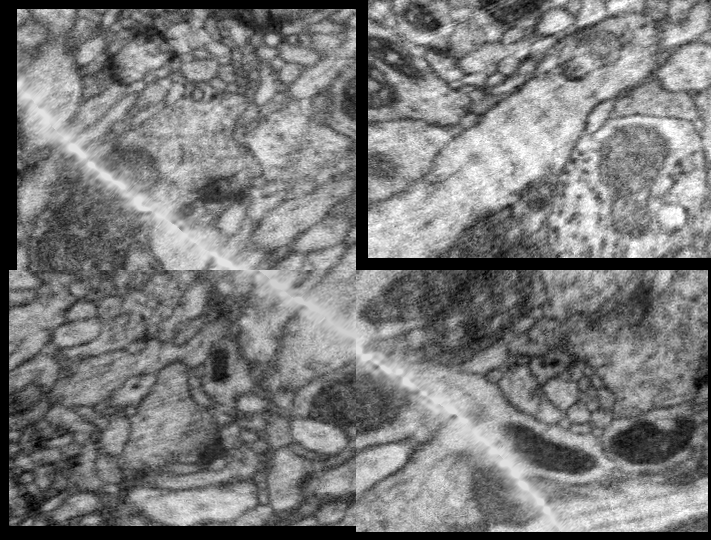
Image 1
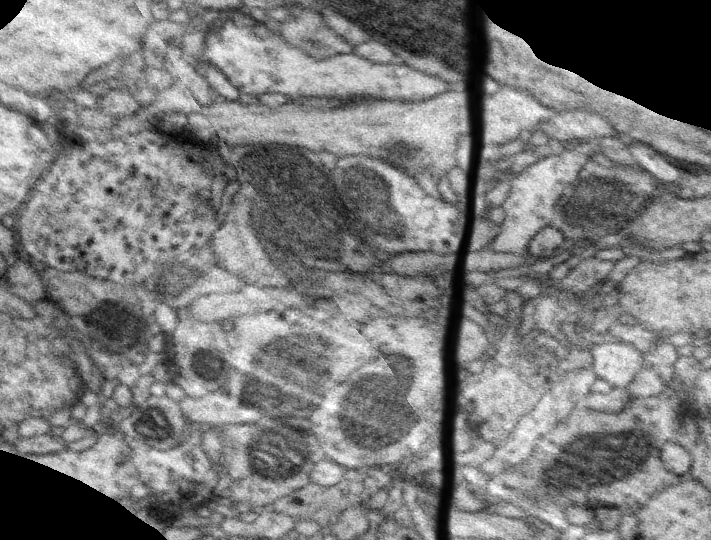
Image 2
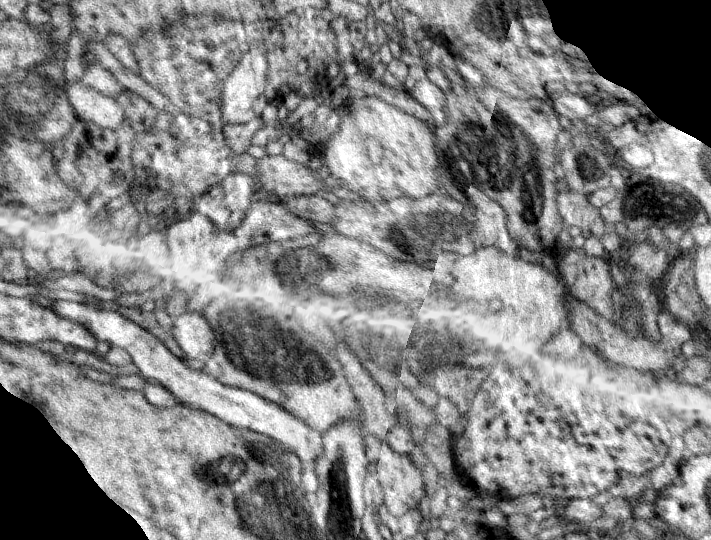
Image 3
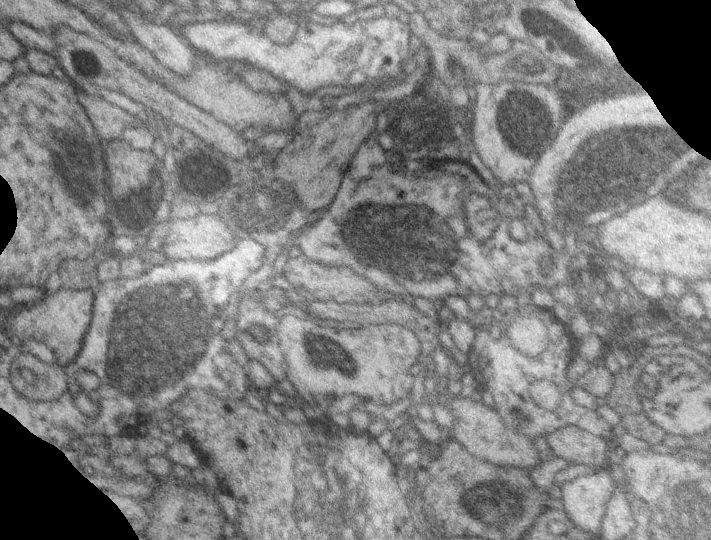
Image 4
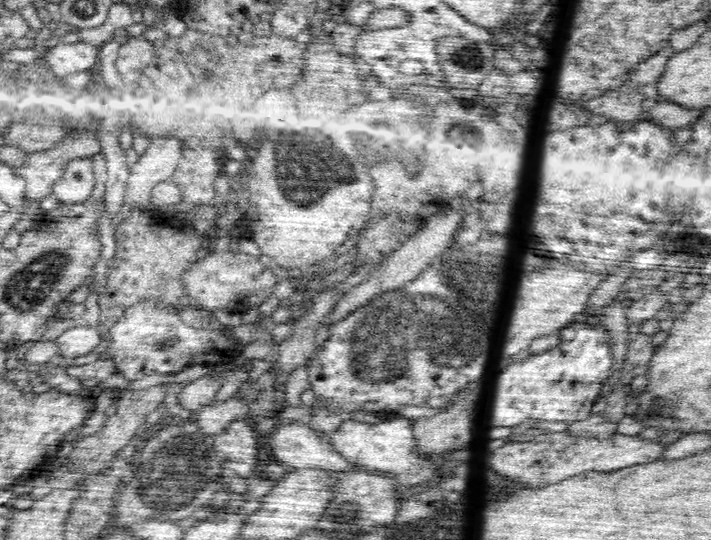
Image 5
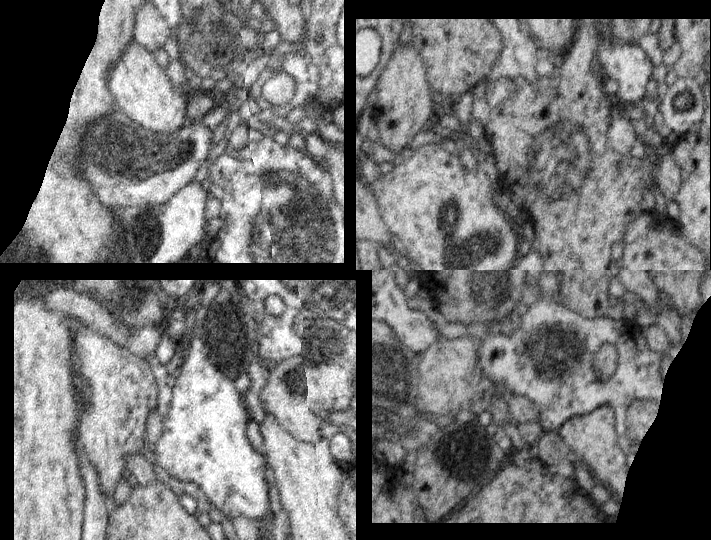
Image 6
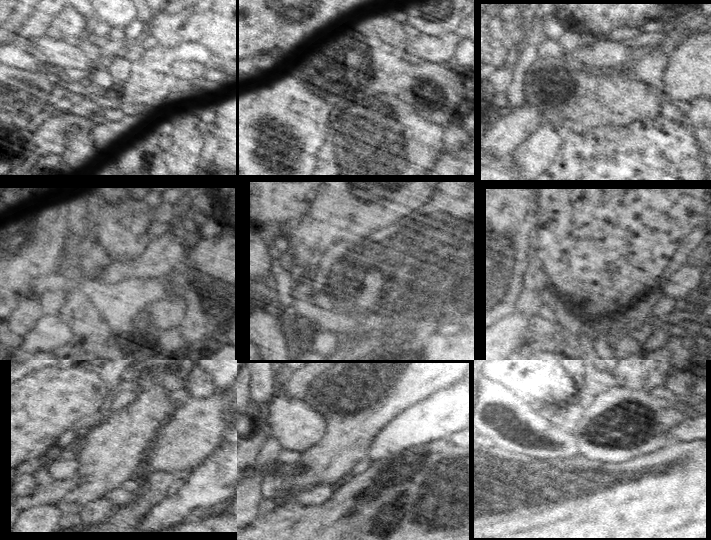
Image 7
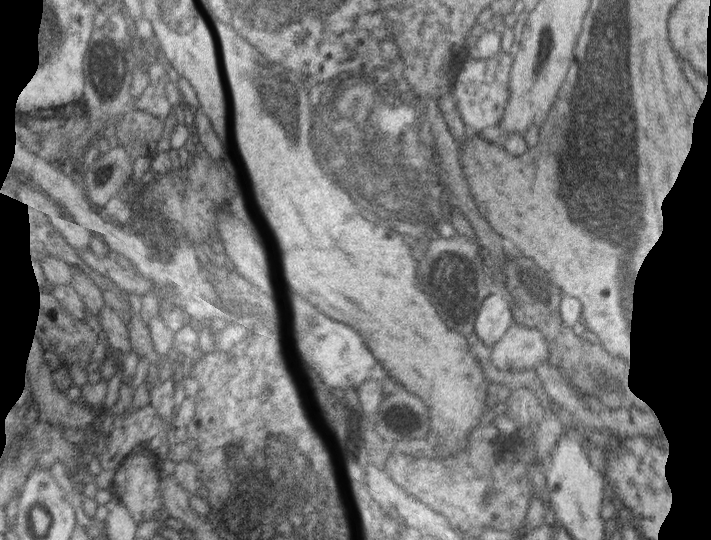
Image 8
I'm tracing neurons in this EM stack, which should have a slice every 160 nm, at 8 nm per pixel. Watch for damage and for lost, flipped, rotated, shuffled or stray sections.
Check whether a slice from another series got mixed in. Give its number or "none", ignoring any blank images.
none

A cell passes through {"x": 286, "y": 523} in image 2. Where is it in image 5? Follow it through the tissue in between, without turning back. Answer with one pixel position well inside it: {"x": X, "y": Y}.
{"x": 289, "y": 21}

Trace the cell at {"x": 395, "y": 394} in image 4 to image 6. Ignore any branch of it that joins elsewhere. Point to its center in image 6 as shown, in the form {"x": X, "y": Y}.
{"x": 441, "y": 214}

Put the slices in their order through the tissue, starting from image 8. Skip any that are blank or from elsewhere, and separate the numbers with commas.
8, 1, 3, 7, 2, 5, 6, 4

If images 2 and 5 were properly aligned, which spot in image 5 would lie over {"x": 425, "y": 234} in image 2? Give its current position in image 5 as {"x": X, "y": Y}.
{"x": 356, "y": 348}

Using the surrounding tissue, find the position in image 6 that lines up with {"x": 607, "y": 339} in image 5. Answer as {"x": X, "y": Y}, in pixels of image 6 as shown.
{"x": 230, "y": 504}

